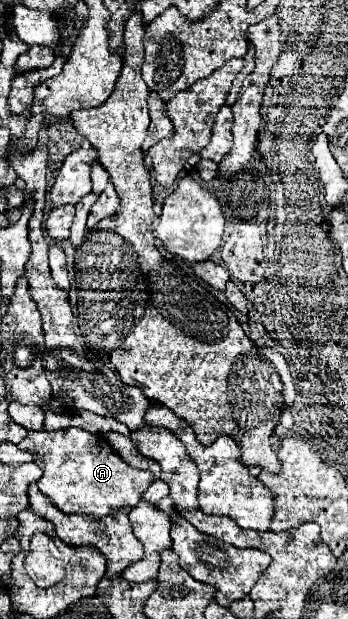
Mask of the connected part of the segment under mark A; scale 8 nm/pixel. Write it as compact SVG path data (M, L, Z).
M84 429L62 431L30 431L20 449L28 449L34 455L34 463L44 471L38 481L38 489L56 505L62 513L84 513L96 519L112 511L132 511L142 493L154 481L150 471L140 471L124 463L108 445L104 435L94 435Z

